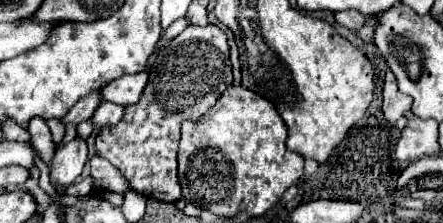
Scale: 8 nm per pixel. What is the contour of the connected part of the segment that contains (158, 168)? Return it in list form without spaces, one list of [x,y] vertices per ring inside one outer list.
[[[188,25],[158,51],[154,63],[148,67],[148,83],[140,101],[126,105],[124,117],[116,125],[100,129],[96,153],[106,157],[136,193],[148,199],[176,203],[182,197],[176,175],[180,125],[186,119],[200,119],[230,85],[232,65],[226,33],[216,25]]]

